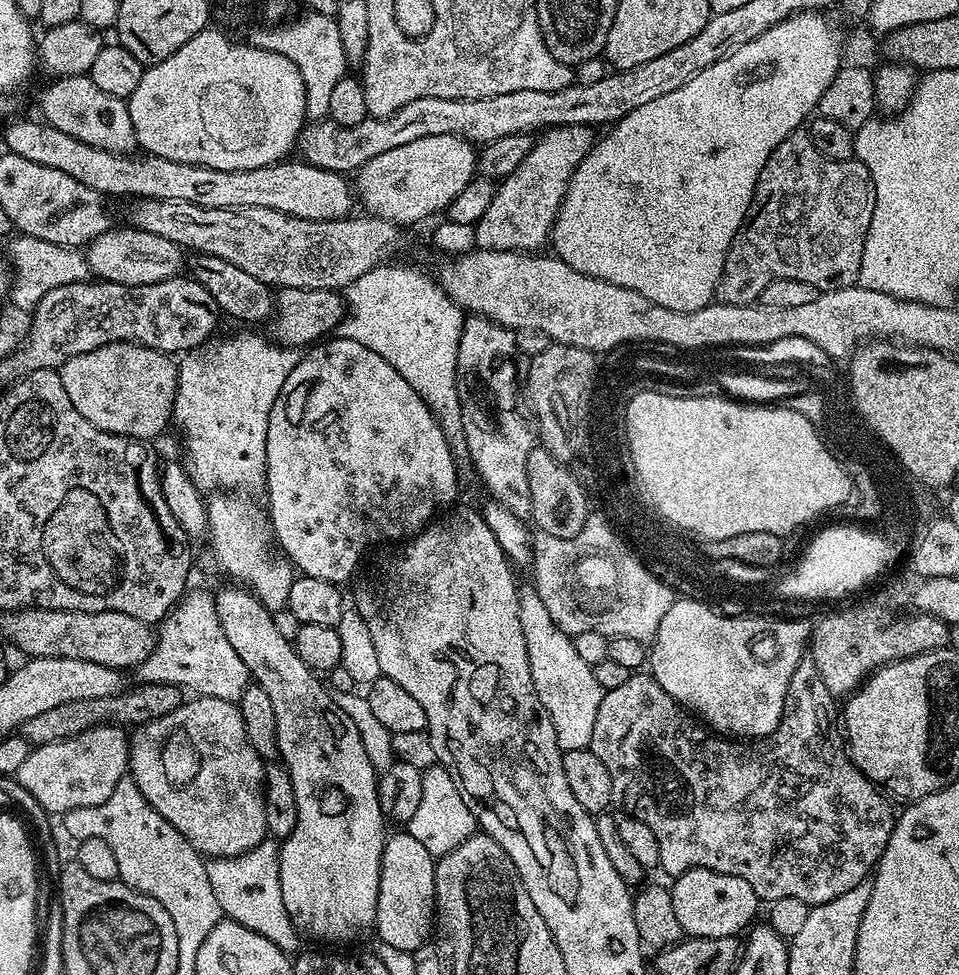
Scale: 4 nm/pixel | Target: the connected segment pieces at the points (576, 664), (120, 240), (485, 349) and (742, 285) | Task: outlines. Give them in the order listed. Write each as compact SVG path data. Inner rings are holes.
M525 582L519 585L519 589L518 618L522 621L522 638L526 638L530 678L534 678L538 702L546 706L546 714L550 714L550 722L554 722L554 734L561 753L587 748L592 743L594 718L598 718L598 706L602 706L605 690L594 679L592 665L574 650L572 637L557 626L554 618L550 618L550 610L546 610L535 587Z
M109 227L107 232L86 245L88 271L93 277L122 286L146 286L150 282L162 282L181 275L186 256L174 242L158 238L158 234L146 234L146 230L123 227Z
M469 315L464 321L462 338L458 342L458 362L456 363L456 389L462 414L462 430L467 459L472 459L476 472L484 482L484 488L497 504L506 506L510 514L527 521L530 510L530 485L526 479L526 458L537 443L538 436L530 419L530 408L526 403L526 384L522 379L520 356L516 353L517 333L504 328L485 316Z
M807 131L791 132L774 150L774 154L770 154L758 178L744 224L726 254L715 299L721 304L734 306L755 304L762 290L778 278L810 282L817 293L853 287L860 279L862 250L866 246L875 201L872 175L861 160L831 160L820 153L818 146L814 146Z

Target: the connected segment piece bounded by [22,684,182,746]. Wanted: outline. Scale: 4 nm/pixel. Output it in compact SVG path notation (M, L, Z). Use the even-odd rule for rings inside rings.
M140 684L136 688L129 687L122 694L110 698L98 698L86 702L62 702L62 706L54 706L30 718L22 729L22 735L29 745L49 744L69 740L71 736L82 734L98 724L115 724L117 726L139 726L149 724L151 720L170 714L182 702L181 689L175 684Z

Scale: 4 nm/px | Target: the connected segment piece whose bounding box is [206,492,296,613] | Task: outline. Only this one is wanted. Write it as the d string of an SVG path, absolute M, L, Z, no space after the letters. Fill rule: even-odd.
M214 492L207 499L208 539L219 566L248 589L270 613L287 609L296 577L287 556L277 549L265 511L238 492Z

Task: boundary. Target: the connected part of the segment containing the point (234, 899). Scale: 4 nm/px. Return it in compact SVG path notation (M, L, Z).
M266 838L240 856L217 856L206 863L206 874L210 878L210 886L214 886L214 898L218 898L221 913L227 919L246 926L246 930L254 930L254 934L270 938L274 946L292 954L301 947L302 936L297 932L294 922L290 922L290 914L286 914L286 906L282 903L279 869L280 849L272 838Z

